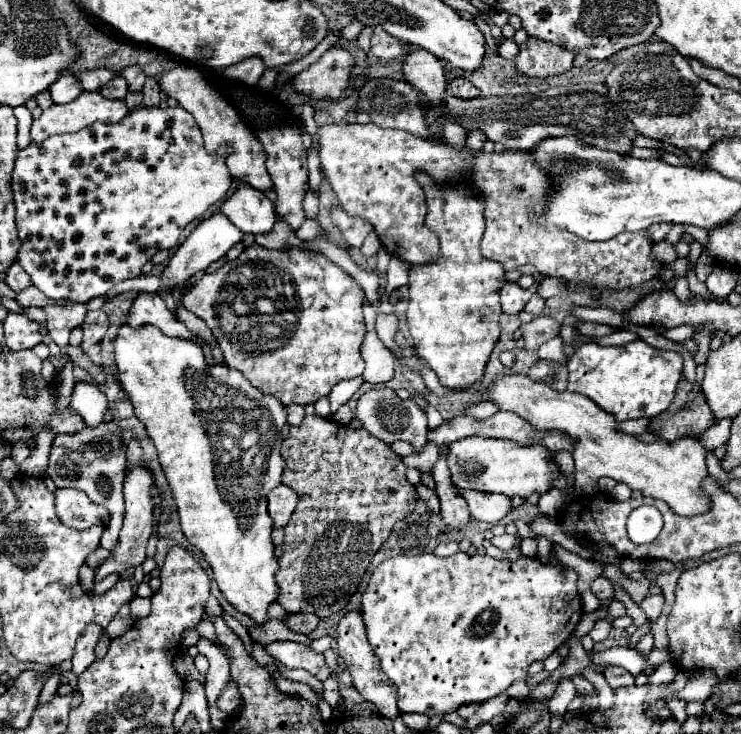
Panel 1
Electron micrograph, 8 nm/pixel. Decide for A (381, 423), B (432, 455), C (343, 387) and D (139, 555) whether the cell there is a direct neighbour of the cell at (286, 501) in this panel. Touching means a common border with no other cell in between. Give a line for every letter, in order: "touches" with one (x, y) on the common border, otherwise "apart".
A: apart
B: apart
C: apart
D: apart

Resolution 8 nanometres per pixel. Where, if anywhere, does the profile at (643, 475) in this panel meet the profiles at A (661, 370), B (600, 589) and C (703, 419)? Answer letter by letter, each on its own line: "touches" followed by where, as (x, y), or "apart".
A: touches (594, 402)
B: apart
C: touches (678, 438)

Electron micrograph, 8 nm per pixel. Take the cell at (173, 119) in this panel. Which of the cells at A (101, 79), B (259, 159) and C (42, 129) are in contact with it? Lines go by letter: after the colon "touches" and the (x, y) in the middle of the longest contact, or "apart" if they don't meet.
A: apart
B: touches (203, 141)
C: touches (81, 129)

